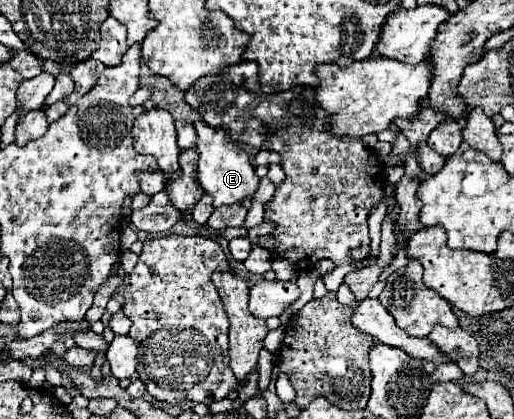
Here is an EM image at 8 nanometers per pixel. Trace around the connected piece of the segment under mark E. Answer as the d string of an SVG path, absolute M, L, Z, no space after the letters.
M196 122L194 128L198 134L196 150L200 156L196 162L196 178L204 188L204 192L214 198L212 206L220 208L226 204L236 204L244 198L252 198L254 192L258 190L260 178L254 176L254 166L250 164L248 154L240 146L230 142L222 128L210 128L204 122Z

